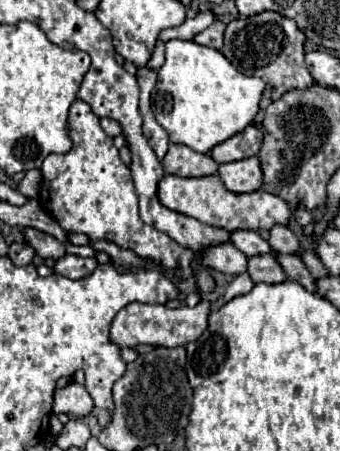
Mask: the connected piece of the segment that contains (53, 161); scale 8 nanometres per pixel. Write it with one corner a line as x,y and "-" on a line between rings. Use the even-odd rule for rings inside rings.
73,104
69,110
69,134
73,148
67,154
51,154
45,158
41,172
43,184
39,190
41,206
69,234
85,234
91,240
107,240
119,248
133,250
143,260
155,260
167,270
189,266
195,256
189,248
173,242
165,232
147,226
139,218
137,190
127,164
123,164
113,138
101,130
99,118
87,104

